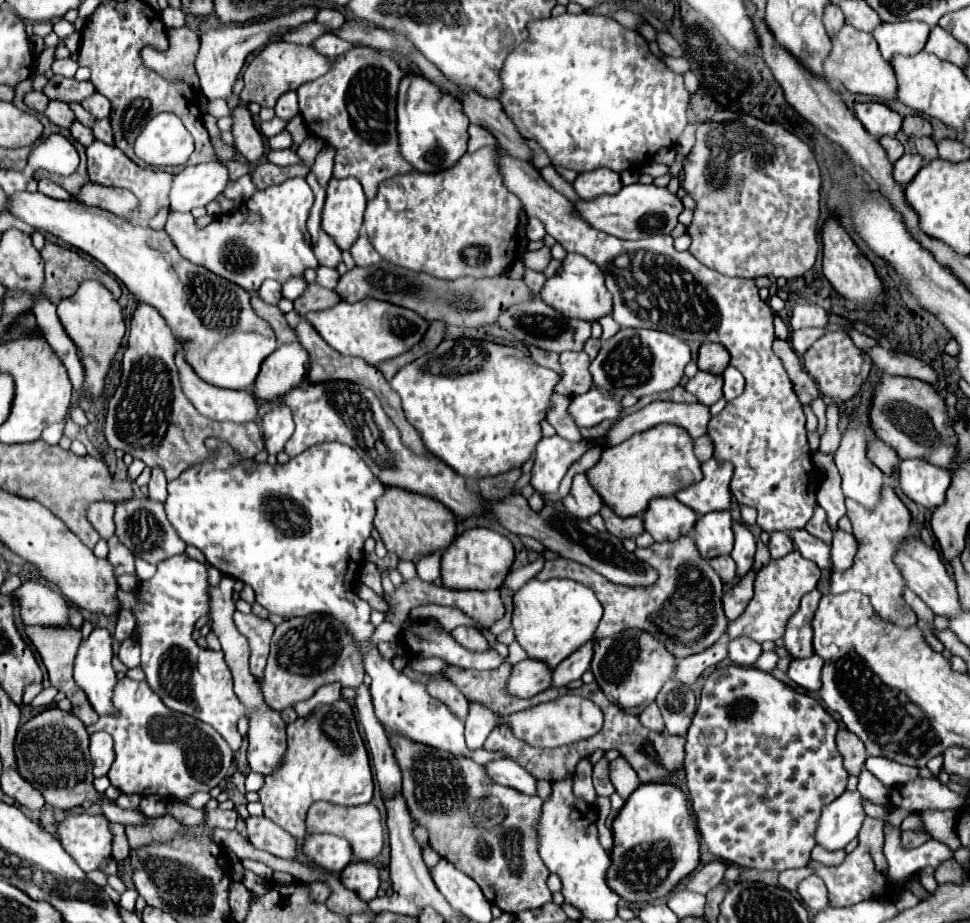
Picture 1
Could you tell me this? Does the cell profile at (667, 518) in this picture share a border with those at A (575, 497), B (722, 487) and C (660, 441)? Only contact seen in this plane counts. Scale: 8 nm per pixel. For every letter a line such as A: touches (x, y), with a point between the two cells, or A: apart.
A: apart
B: touches (686, 505)
C: touches (657, 497)

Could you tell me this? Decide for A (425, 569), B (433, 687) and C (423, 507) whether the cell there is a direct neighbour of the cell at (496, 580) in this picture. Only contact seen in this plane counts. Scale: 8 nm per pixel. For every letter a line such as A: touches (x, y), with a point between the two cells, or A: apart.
A: touches (440, 565)
B: apart
C: touches (448, 545)

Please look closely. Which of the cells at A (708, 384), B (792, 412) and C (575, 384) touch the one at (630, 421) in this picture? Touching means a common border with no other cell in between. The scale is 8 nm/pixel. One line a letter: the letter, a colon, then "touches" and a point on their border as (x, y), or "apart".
A: touches (703, 404)
B: touches (707, 425)
C: apart

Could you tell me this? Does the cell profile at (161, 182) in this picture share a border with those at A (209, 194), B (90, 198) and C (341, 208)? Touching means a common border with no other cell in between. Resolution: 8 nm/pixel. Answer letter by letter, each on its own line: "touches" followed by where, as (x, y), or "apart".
A: touches (170, 189)
B: touches (119, 187)
C: apart

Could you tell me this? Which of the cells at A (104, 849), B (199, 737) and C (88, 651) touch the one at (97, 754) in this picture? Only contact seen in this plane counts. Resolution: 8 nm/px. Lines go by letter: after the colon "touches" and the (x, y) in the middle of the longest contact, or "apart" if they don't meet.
A: apart
B: touches (112, 746)
C: apart

